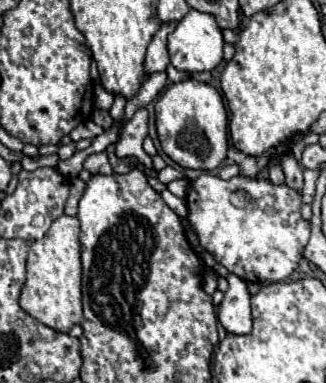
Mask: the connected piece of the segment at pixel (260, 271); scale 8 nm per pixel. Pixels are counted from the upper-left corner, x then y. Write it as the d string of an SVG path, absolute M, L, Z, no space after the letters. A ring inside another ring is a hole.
M202 174L198 180L190 182L186 204L188 220L202 248L212 252L214 258L238 278L256 284L280 282L298 268L310 238L310 224L300 216L300 194L286 184L274 186L268 180L250 180L242 176L222 180ZM234 194L238 194L236 204L232 202Z

